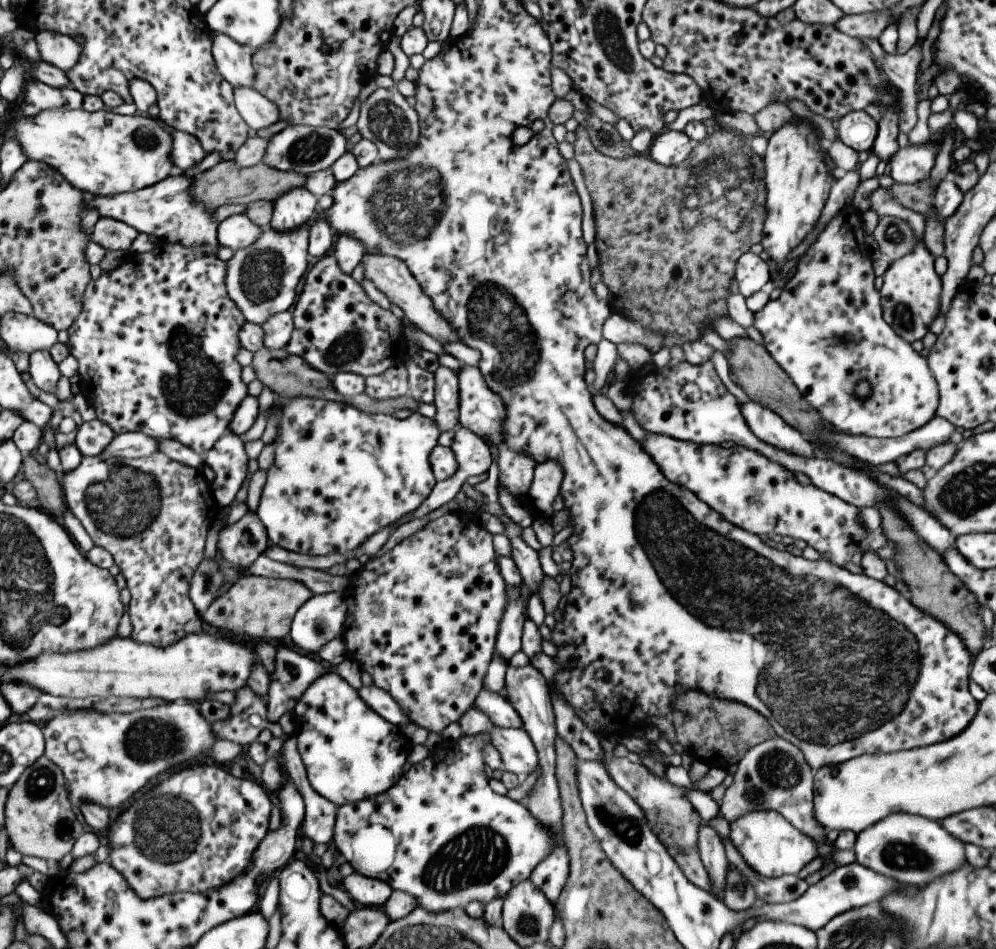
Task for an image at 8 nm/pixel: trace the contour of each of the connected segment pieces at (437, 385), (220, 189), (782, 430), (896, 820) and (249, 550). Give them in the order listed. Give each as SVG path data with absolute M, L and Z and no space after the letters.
M439 365L434 376L435 415L433 420L439 432L449 432L458 426L459 387L457 376L449 368Z
M233 159L220 160L191 179L191 192L193 192L195 202L201 202L207 210L215 210L215 208L227 204L247 205L261 200L271 203L289 188L303 186L305 178L306 176L301 176L297 172L281 172L269 168L261 162L250 167L239 168L239 166L235 166Z
M753 401L740 404L741 416L755 438L773 448L801 456L813 458L812 444L801 433L783 422L772 410Z
M893 812L856 834L854 854L857 864L873 870L875 874L921 888L931 880L941 878L963 866L966 862L963 845L949 832L945 832L938 821L905 812Z
M245 513L235 524L224 525L217 532L217 550L240 575L259 558L269 545L266 530L255 513Z

